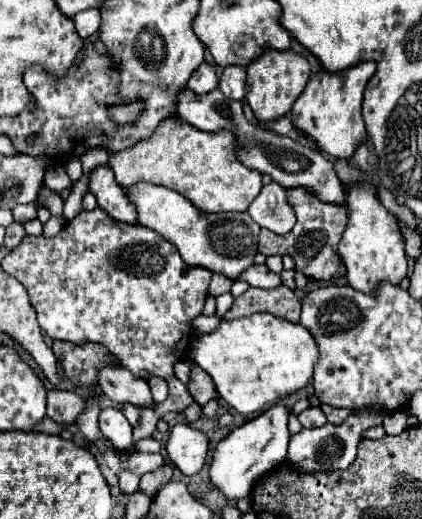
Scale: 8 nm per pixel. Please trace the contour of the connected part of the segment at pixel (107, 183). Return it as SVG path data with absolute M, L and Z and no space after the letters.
M102 165L92 173L90 193L98 199L98 207L112 215L116 221L140 225L134 203L126 197L124 189L114 181L114 173L110 167Z

